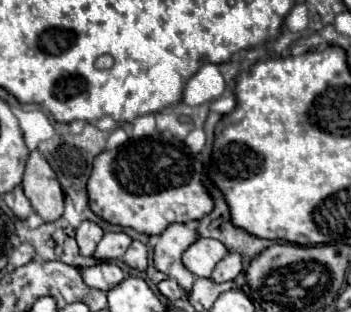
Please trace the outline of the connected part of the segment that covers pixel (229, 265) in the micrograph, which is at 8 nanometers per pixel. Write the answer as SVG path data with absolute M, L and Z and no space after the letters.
M237 252L227 254L213 270L213 280L215 282L227 282L227 280L235 280L237 274L243 272L243 258Z

